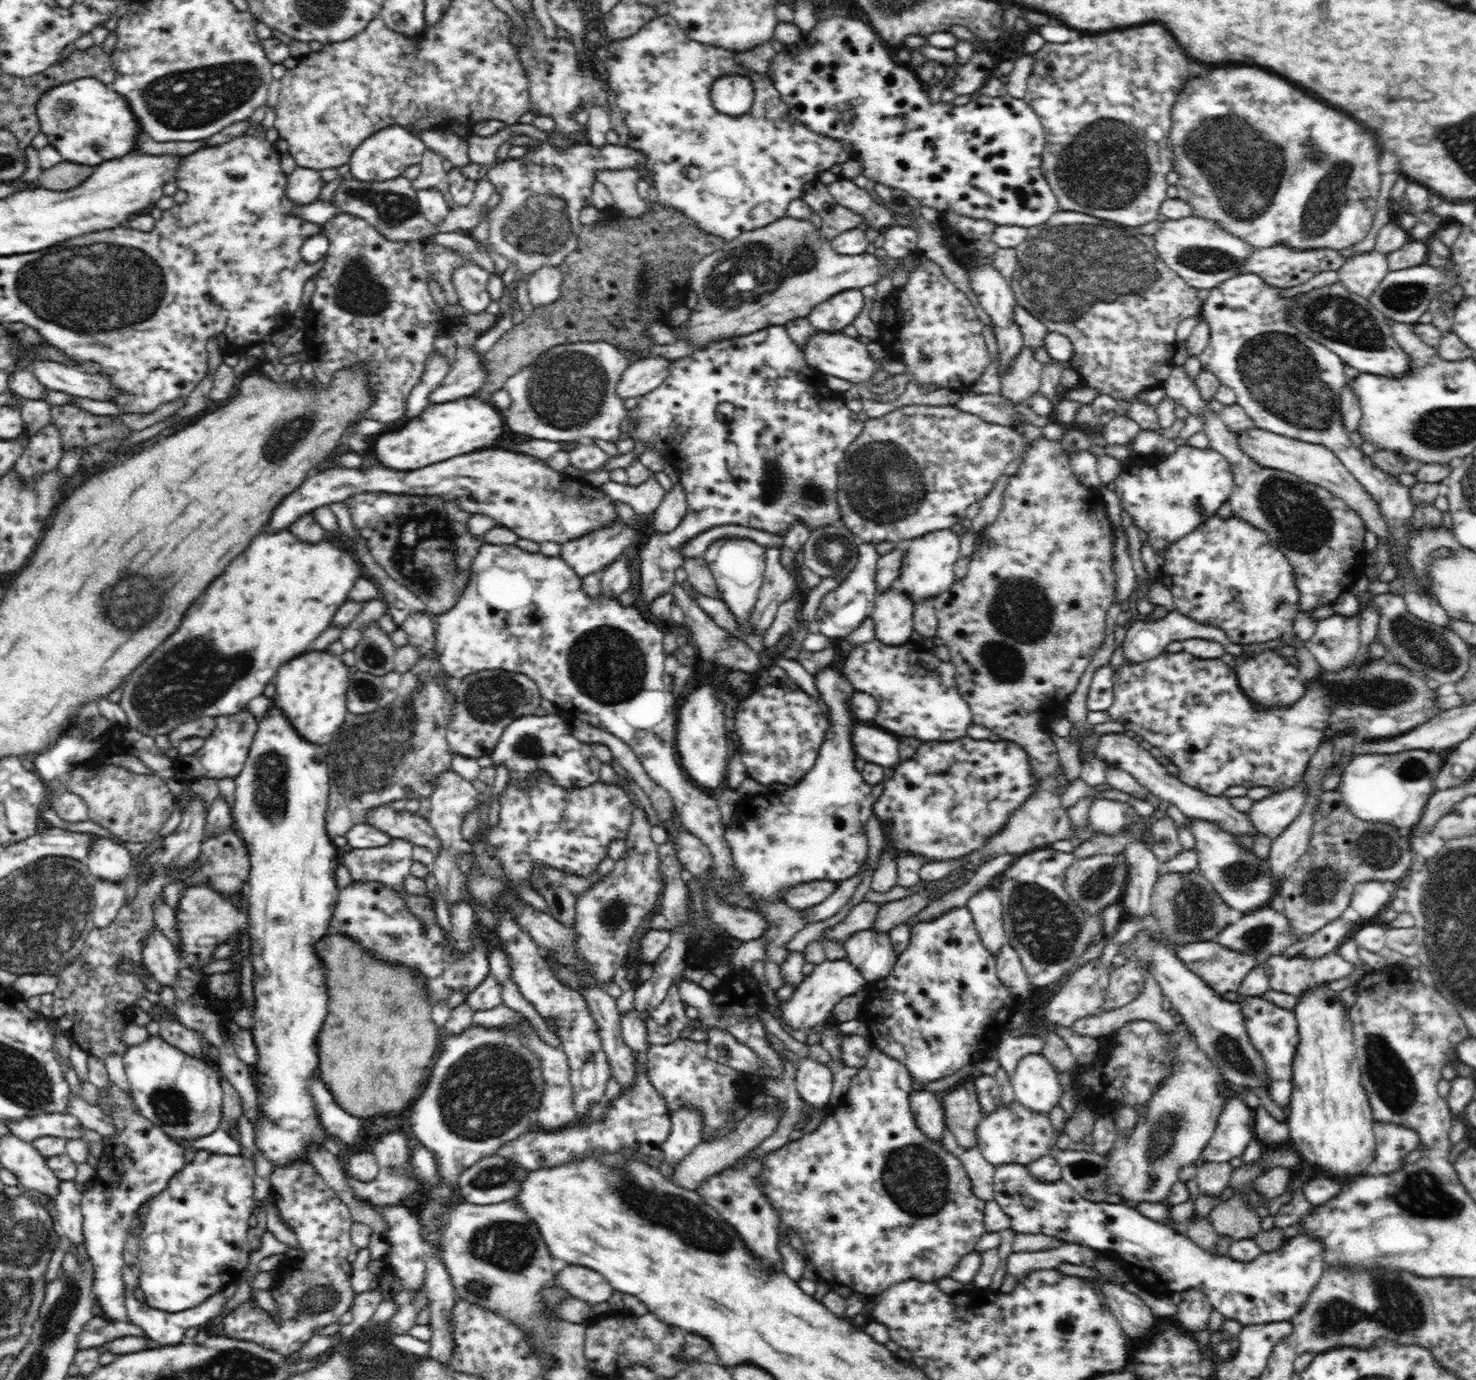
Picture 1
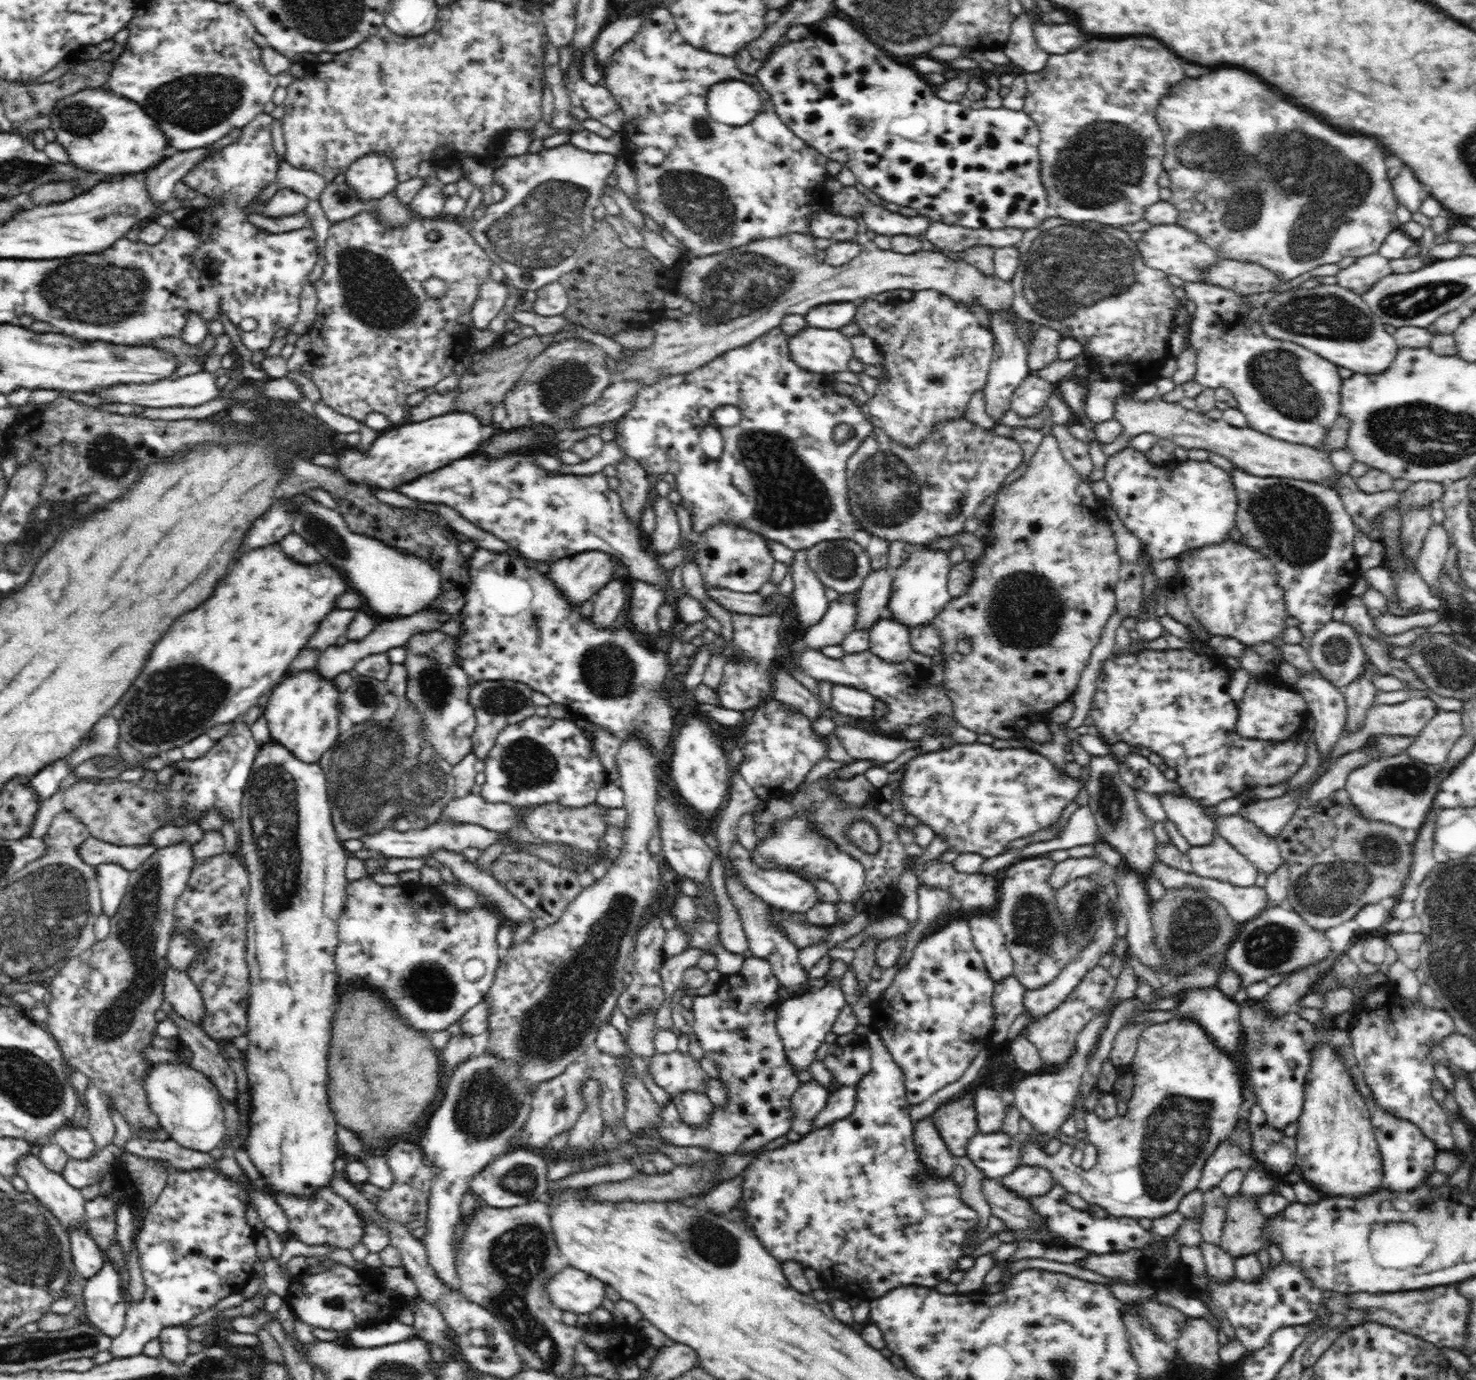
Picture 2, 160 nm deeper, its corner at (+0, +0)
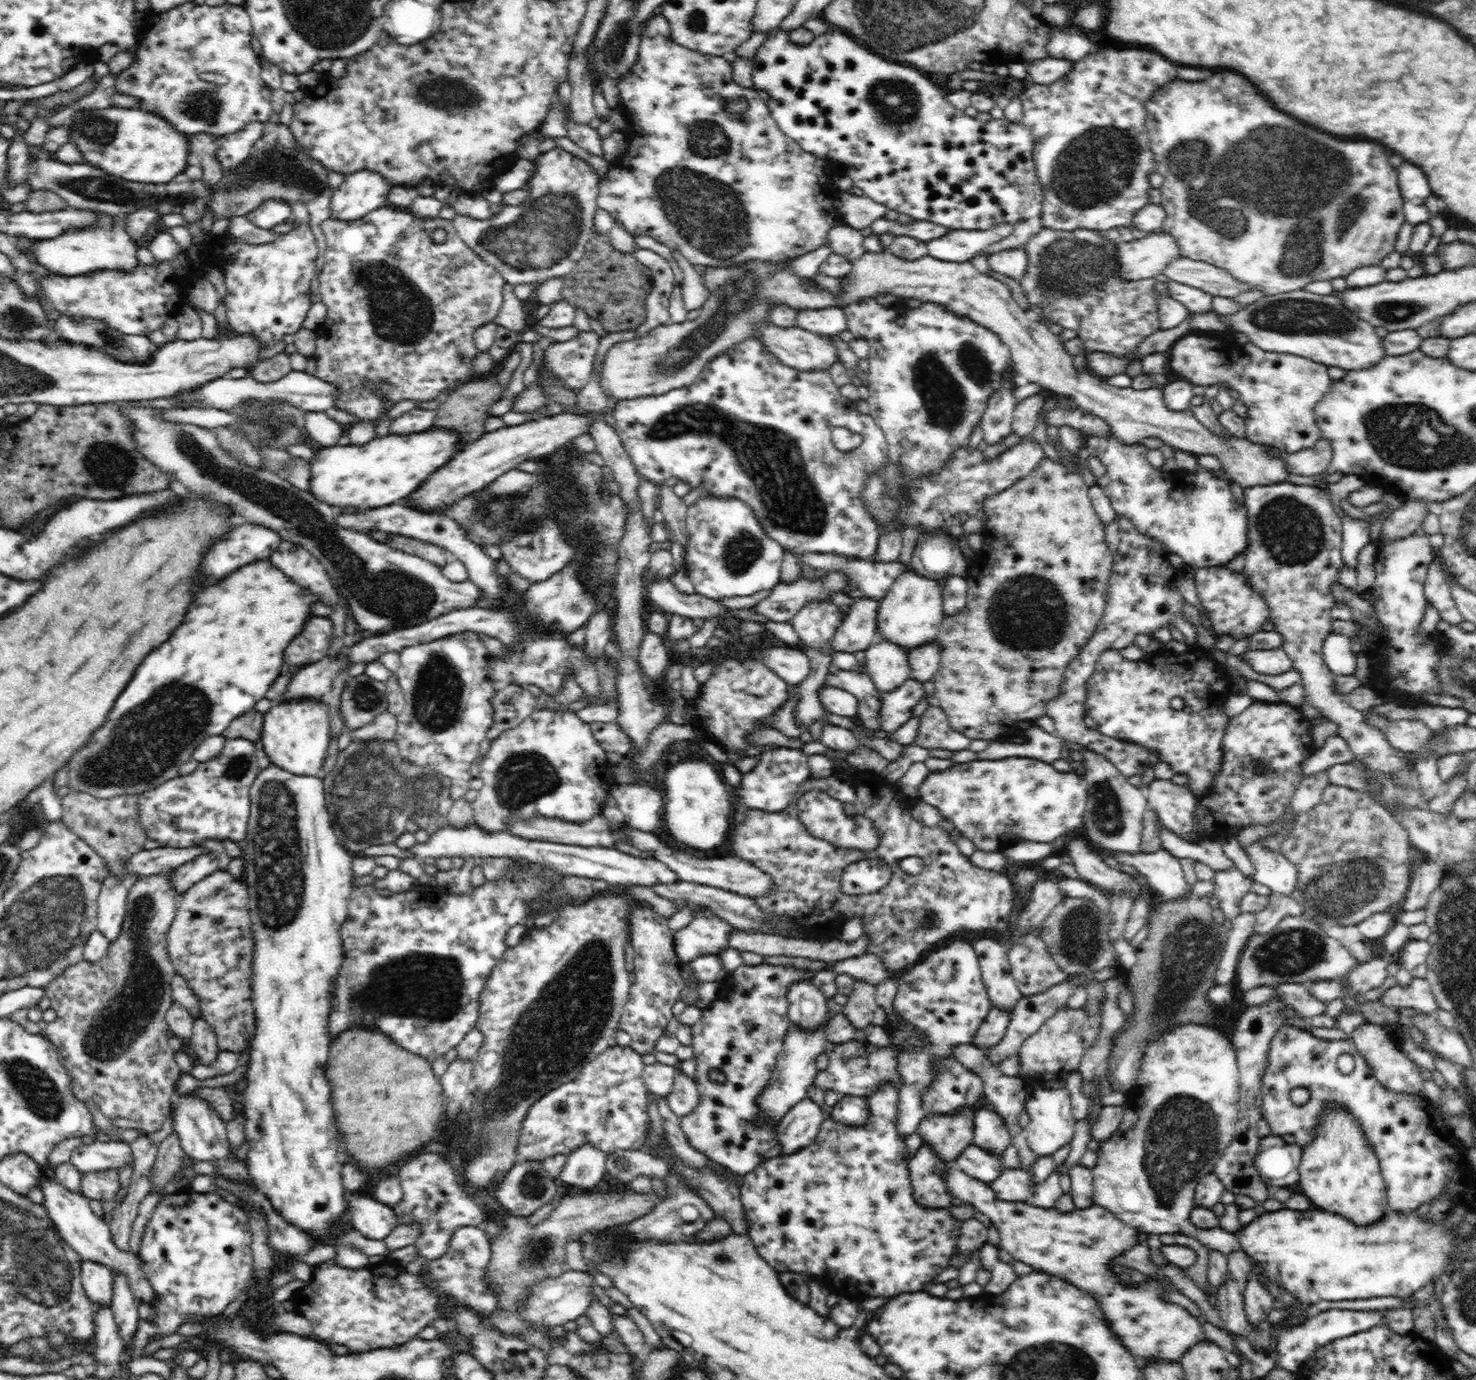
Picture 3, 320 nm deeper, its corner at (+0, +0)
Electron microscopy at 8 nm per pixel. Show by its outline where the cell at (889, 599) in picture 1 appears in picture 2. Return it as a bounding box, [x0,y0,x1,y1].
[869,616,913,664]

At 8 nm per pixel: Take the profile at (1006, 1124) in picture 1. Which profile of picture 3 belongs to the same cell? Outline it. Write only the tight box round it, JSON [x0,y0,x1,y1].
[952,1146,1006,1183]

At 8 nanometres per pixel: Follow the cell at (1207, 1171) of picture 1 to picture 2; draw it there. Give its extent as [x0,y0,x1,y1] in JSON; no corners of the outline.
[1200,1186,1229,1246]

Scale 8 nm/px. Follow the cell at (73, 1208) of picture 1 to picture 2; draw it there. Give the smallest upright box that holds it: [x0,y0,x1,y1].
[66,1227,104,1280]

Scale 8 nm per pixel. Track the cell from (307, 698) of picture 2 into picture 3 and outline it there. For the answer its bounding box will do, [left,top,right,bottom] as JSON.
[261,699,330,776]

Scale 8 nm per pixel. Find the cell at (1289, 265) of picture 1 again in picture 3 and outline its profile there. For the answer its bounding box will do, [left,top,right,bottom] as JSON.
[1163,257,1251,298]

